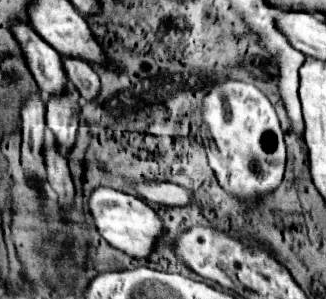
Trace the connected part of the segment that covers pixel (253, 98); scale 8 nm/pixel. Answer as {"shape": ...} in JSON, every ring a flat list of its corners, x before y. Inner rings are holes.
{"shape":[[218,82,202,98,200,134,208,154,210,168,216,172,224,190,236,196,254,198,272,192,284,176,286,146,284,132,270,100,246,82],[260,166,260,170,258,170]]}

